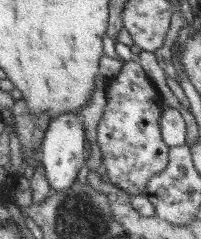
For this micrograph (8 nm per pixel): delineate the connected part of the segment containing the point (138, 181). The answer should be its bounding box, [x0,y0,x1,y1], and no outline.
[97,60,170,197]

